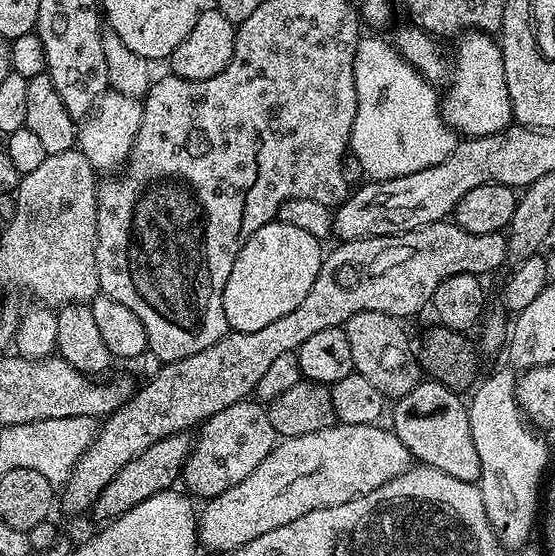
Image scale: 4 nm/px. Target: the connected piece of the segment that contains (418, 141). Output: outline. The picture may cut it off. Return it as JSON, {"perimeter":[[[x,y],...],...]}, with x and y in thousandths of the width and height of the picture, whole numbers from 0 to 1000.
{"perimeter":[[[665,65],[652,67],[650,77],[640,86],[640,173],[643,174],[643,192],[640,194],[640,223],[632,230],[632,245],[629,246],[629,270],[632,272],[634,290],[638,284],[650,297],[650,306],[659,313],[656,317],[659,322],[688,327],[690,324],[712,324],[719,317],[741,317],[741,309],[762,309],[762,302],[784,302],[784,295],[798,295],[798,288],[805,288],[805,281],[813,281],[813,273],[820,273],[827,243],[798,216],[789,164],[703,74],[694,70],[692,76],[686,68],[665,68]]]}

